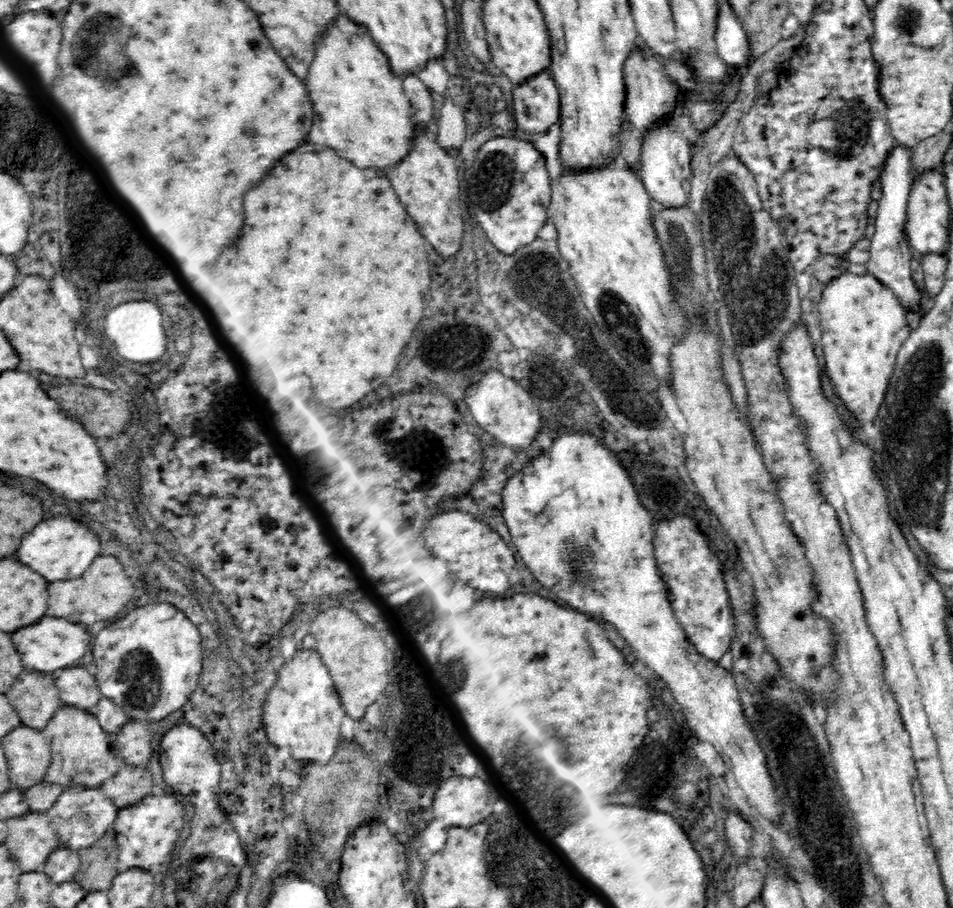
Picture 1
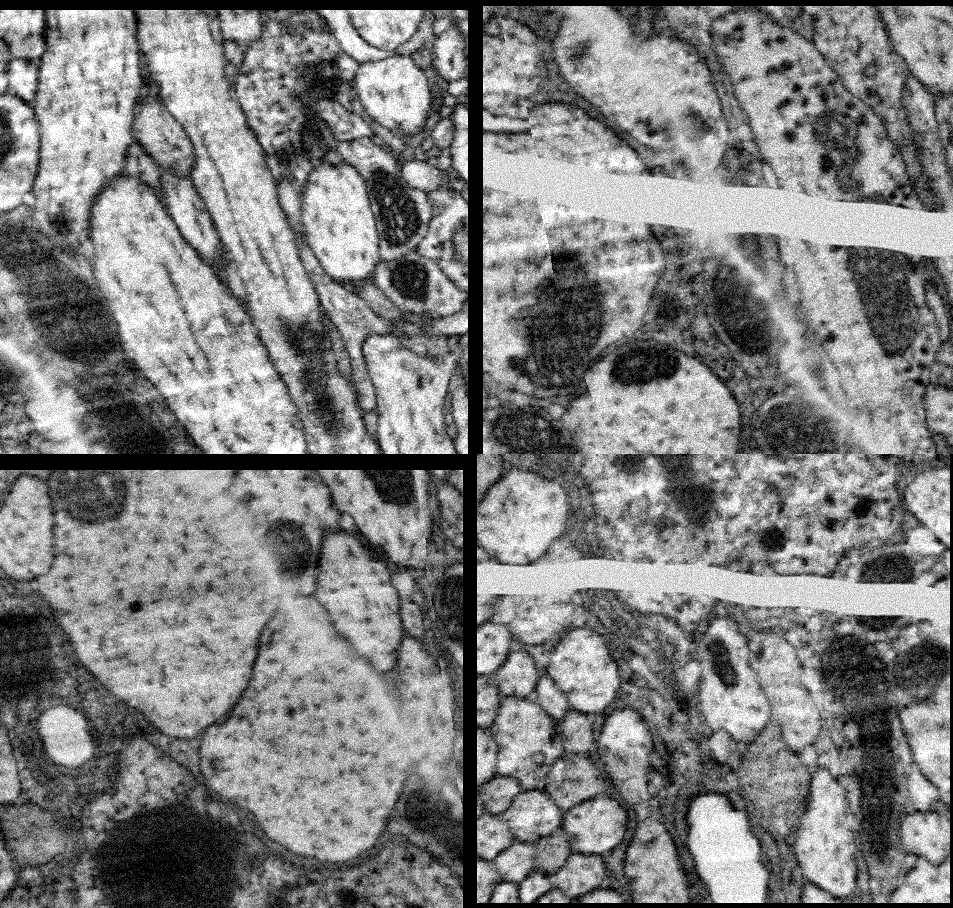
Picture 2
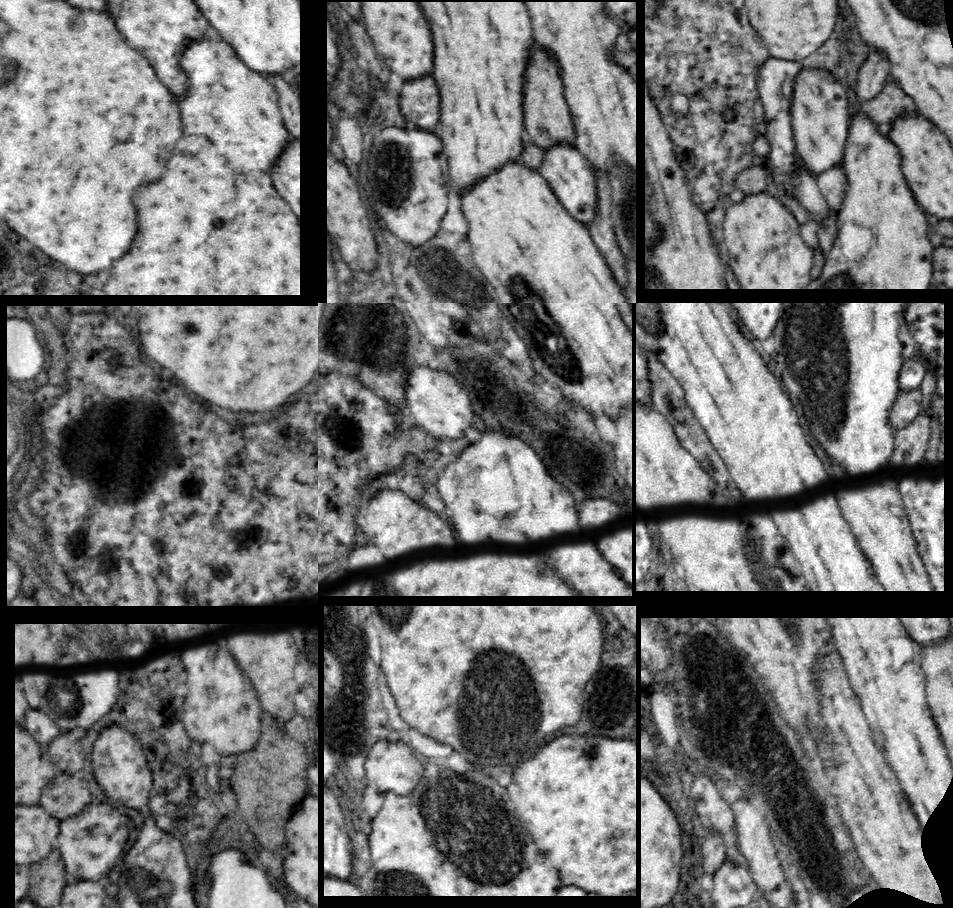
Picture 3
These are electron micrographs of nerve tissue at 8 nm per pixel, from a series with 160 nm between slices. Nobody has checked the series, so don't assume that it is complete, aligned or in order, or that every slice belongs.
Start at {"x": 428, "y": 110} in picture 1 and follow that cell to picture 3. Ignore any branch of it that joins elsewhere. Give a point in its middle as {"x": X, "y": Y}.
{"x": 291, "y": 109}

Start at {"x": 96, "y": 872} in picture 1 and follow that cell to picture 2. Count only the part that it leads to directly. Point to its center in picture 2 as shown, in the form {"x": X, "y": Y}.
{"x": 555, "y": 851}

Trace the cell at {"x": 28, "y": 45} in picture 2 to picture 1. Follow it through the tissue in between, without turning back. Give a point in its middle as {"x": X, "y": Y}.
{"x": 518, "y": 39}

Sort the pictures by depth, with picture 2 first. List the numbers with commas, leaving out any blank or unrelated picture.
2, 3, 1

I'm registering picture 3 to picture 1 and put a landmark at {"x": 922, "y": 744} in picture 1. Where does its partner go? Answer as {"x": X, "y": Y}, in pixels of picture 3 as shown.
{"x": 865, "y": 662}

